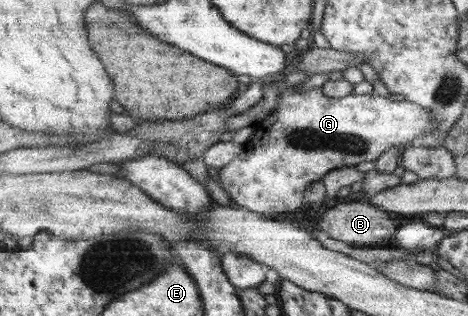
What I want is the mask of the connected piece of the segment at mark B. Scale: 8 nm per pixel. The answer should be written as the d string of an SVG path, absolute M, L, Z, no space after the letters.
M346 202L328 209L313 231L327 233L331 239L341 240L355 247L390 246L399 231L396 220L388 212L373 206L371 203Z

